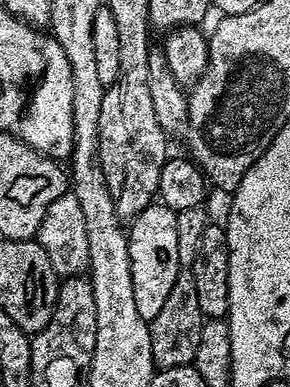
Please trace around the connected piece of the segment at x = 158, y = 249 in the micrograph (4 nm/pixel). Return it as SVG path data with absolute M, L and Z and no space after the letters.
M152 202L130 224L127 249L133 274L133 299L137 302L137 314L150 322L157 318L161 305L169 298L169 290L173 290L173 282L177 282L177 274L181 271L177 250L177 214L162 202Z

